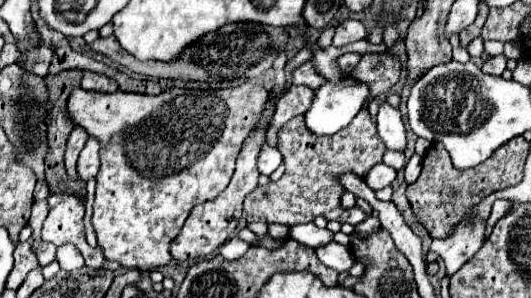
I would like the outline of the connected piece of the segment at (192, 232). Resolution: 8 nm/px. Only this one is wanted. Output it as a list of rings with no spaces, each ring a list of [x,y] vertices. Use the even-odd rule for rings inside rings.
[[[268,101],[266,107],[264,107],[264,113],[262,113],[262,121],[258,125],[258,129],[246,139],[246,143],[243,144],[243,147],[238,155],[235,165],[234,175],[230,179],[230,185],[212,201],[206,201],[202,205],[196,205],[180,235],[172,241],[170,245],[170,255],[172,259],[176,261],[186,261],[186,259],[198,259],[198,257],[204,257],[208,253],[214,253],[220,245],[226,243],[226,239],[230,237],[230,233],[236,229],[240,217],[242,217],[242,201],[248,193],[252,193],[258,185],[258,169],[256,169],[256,159],[258,159],[258,153],[260,153],[260,147],[262,147],[262,141],[264,141],[264,123],[266,123],[266,117],[270,117],[274,111],[274,103]]]

